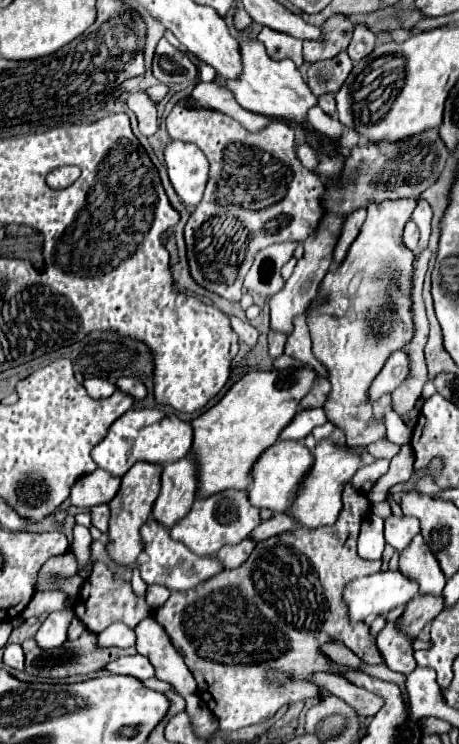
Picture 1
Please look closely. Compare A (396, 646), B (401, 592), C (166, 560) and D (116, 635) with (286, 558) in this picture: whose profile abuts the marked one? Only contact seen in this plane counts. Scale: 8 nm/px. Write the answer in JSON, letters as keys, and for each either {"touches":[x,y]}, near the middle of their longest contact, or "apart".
{"A":{"touches":[378,651]},"B":{"touches":[346,604]},"C":{"touches":[197,585]},"D":{"touches":[117,622]}}

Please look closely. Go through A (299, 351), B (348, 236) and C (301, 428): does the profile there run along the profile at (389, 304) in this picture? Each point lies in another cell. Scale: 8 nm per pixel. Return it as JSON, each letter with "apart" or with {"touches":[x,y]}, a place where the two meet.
{"A":{"touches":[312,350]},"B":{"touches":[354,239]},"C":{"touches":[325,413]}}

